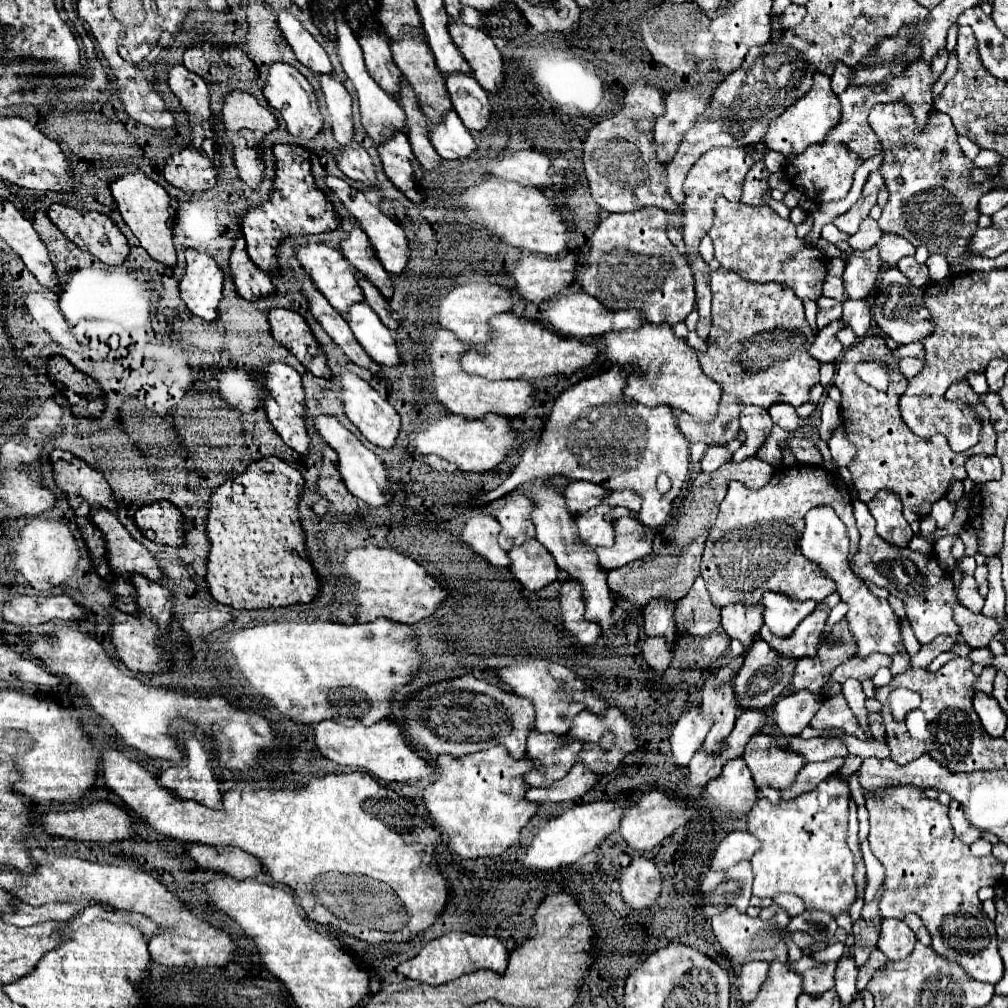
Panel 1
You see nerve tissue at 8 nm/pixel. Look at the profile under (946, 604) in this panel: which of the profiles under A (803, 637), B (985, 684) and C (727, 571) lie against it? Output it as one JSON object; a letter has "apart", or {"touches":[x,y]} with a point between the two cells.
{"A":"apart","B":"apart","C":{"touches":[855,524]}}

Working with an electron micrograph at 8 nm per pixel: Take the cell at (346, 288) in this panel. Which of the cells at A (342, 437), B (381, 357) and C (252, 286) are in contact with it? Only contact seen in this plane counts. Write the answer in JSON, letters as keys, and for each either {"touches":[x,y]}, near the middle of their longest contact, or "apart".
{"A":"apart","B":{"touches":[351,304]},"C":"apart"}

